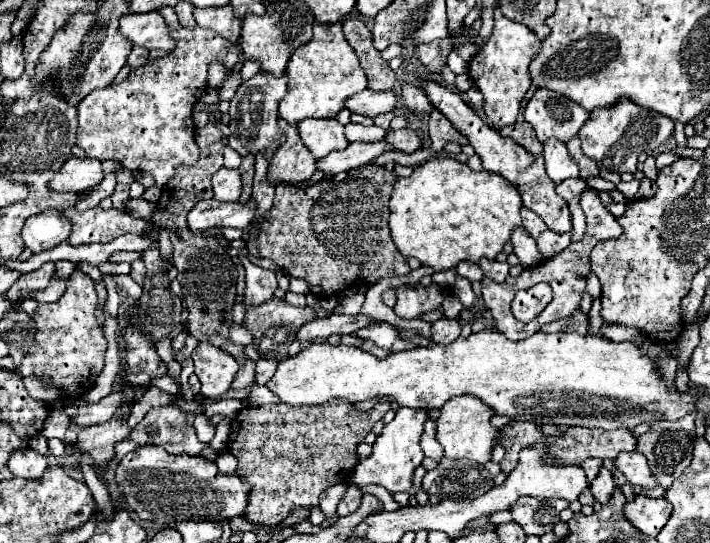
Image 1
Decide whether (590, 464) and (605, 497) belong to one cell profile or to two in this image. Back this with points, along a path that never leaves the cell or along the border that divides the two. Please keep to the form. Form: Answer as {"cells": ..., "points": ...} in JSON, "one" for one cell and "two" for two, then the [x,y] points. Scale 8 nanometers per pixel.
{"cells":"two","points":[[590,484],[597,478],[597,475],[599,475],[601,467],[603,466]]}

